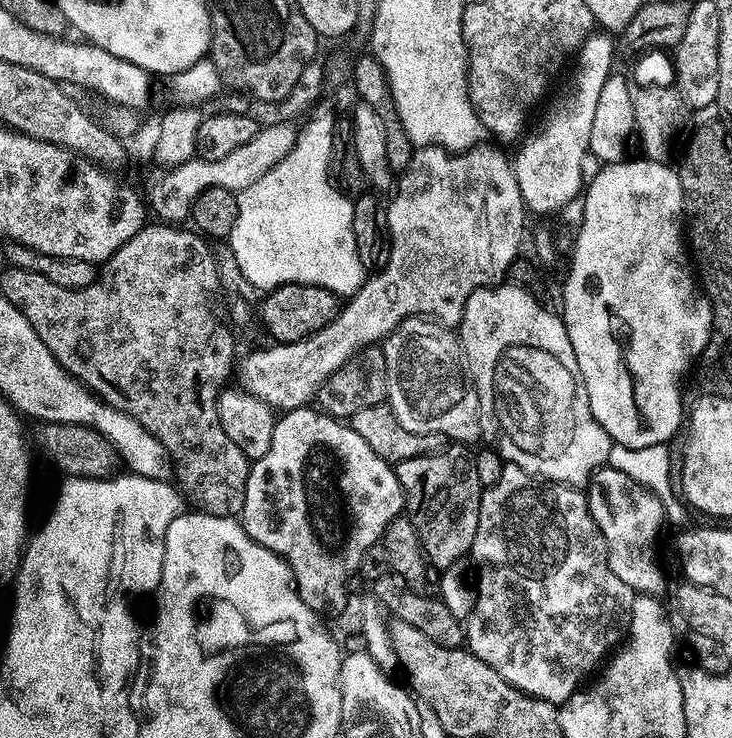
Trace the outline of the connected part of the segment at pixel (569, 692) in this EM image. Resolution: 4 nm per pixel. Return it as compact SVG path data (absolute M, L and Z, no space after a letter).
M505 463L502 478L498 478L498 482L494 482L494 486L481 491L478 534L474 534L470 560L474 565L477 602L471 616L466 620L466 647L469 652L482 658L482 662L486 662L486 666L490 666L490 670L494 670L507 684L513 684L520 692L525 692L528 696L537 696L539 700L548 700L557 706L563 704L581 687L580 679L596 663L599 665L628 635L632 607L637 593L630 586L626 586L626 582L622 582L622 578L618 578L618 574L614 574L614 570L610 570L602 530L599 529L590 514L587 495L579 487L555 482L537 482L528 473L521 470L517 464Z

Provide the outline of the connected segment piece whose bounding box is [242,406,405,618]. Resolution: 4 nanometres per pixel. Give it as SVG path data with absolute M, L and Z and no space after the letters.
M305 406L283 413L283 415L277 419L276 425L274 426L274 438L270 438L270 450L266 454L262 454L262 458L258 458L251 467L249 467L242 523L246 534L251 540L258 542L264 548L269 548L274 555L279 556L281 560L285 560L286 563L288 563L289 568L292 569L294 587L296 591L300 593L300 597L306 602L306 606L310 606L310 610L314 610L321 617L335 618L347 602L350 588L344 585L344 579L346 579L351 572L354 572L354 556L351 556L348 552L344 552L344 548L340 544L327 544L327 542L320 537L320 532L316 529L316 524L312 520L364 520L364 541L362 544L364 548L369 548L383 541L386 528L394 523L397 519L395 516L398 515L399 512L401 515L404 511L404 491L396 477L395 467L389 464L388 461L378 458L378 454L374 454L374 450L370 450L370 446L366 446L366 441L364 441L363 438L358 438L358 434L354 434L354 430L347 423L341 422L337 417L328 415L328 413L323 410L317 410L312 406Z

